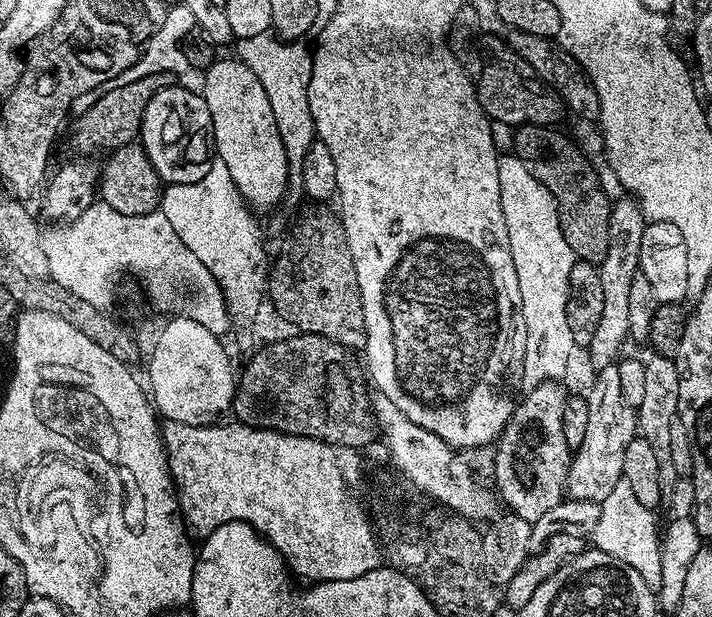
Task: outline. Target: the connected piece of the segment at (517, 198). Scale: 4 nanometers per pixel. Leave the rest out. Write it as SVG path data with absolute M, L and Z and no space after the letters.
M500 156L498 190L502 215L506 217L506 234L510 234L510 254L514 254L514 270L518 270L522 318L526 322L523 383L535 386L547 380L563 381L576 348L574 334L570 334L566 322L566 298L570 270L578 261L575 256L566 254L560 217L555 214L544 216L544 184L530 174L526 162L522 162L519 156Z

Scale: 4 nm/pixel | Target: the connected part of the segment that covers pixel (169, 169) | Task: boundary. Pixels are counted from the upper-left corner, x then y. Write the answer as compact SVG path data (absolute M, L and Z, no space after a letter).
M173 86L158 90L146 106L138 140L165 185L189 184L206 178L210 170L214 159L211 130L210 110L203 95L199 91Z

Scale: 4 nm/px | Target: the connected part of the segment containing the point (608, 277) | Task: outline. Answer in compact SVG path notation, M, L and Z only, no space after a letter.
M624 198L628 200L615 201L610 210L610 222L608 223L608 241L606 242L606 258L598 266L600 269L600 277L602 278L602 319L598 321L598 327L594 330L594 338L590 338L586 355L588 360L593 364L593 369L599 370L616 364L618 357L621 355L620 347L624 344L624 339L629 339L630 333L630 282L634 282L634 278L640 270L640 251L642 250L642 230L645 226L645 218L640 209L640 205L635 199Z

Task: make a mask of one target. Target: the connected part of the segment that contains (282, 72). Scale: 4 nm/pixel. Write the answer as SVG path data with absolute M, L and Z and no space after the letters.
M260 34L250 38L246 42L246 63L250 70L254 70L254 78L262 82L262 90L270 102L270 110L274 110L274 122L278 126L278 134L282 138L282 146L288 159L288 182L289 185L296 186L301 183L302 162L306 152L317 139L314 118L308 105L311 69L308 69L309 59L304 56L304 52L300 52L300 48L280 48L279 40L279 36L274 40L264 40L264 36Z

